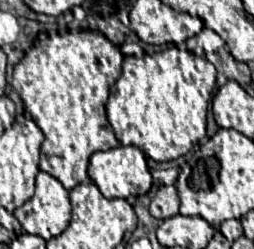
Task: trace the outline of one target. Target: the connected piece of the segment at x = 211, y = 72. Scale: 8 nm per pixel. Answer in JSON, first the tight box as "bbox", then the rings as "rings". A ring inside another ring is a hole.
{"bbox":[106,46,217,162],"rings":[[[170,46],[140,58],[125,56],[122,76],[106,102],[108,122],[122,146],[136,146],[156,162],[176,160],[206,136],[206,108],[216,86],[217,70],[205,57]]]}

